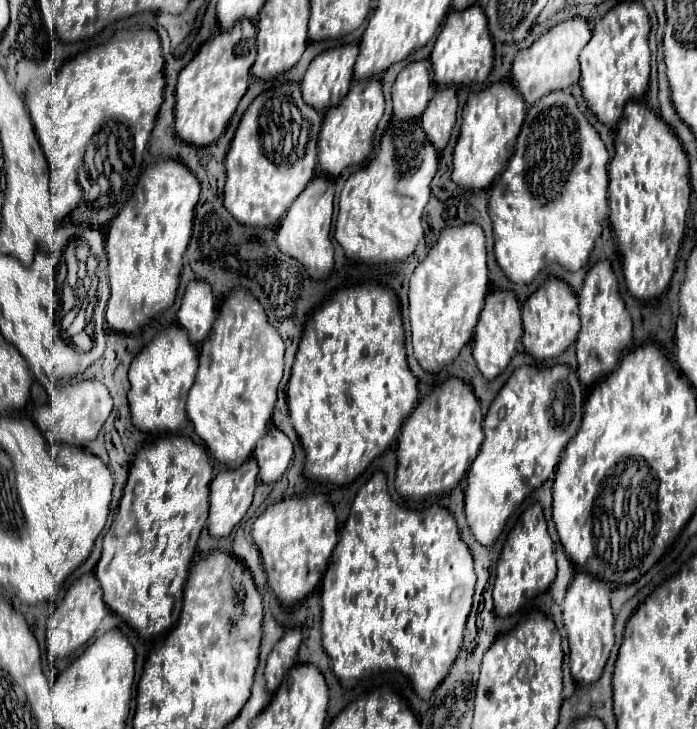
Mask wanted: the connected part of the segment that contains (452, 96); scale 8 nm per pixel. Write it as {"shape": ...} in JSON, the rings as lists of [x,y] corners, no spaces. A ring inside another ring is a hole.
{"shape":[[[438,86],[432,104],[428,104],[420,120],[426,136],[438,150],[442,150],[450,140],[450,132],[456,122],[456,110],[458,110],[456,86]]]}

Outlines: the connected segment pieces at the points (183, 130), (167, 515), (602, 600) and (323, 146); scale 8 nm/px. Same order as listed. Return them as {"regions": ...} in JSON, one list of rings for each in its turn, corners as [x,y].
{"regions":[[[[244,18],[226,32],[216,32],[198,54],[182,68],[176,82],[176,134],[190,144],[208,146],[226,130],[240,98],[250,84],[250,68],[256,60],[256,26]]],[[[174,434],[150,440],[132,460],[116,518],[102,540],[102,558],[94,568],[94,576],[102,586],[108,608],[120,614],[144,638],[160,636],[178,622],[182,610],[182,588],[188,578],[200,530],[208,518],[208,486],[212,478],[214,466],[208,452],[190,438]]],[[[576,572],[562,602],[566,638],[570,644],[570,670],[576,682],[592,684],[600,678],[602,668],[614,646],[614,614],[610,608],[610,584],[588,572]]],[[[380,78],[354,80],[352,88],[348,90],[348,96],[340,100],[338,108],[328,108],[328,112],[324,114],[322,130],[320,130],[318,154],[320,154],[320,168],[330,178],[336,178],[344,168],[362,162],[370,154],[372,136],[382,114],[384,114],[384,96],[382,96]]]]}

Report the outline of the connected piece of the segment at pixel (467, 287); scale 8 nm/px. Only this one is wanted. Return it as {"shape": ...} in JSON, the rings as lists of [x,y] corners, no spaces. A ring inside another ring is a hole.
{"shape":[[[478,224],[444,228],[410,278],[412,348],[420,366],[436,372],[456,360],[462,346],[474,336],[478,314],[488,294],[486,238]]]}

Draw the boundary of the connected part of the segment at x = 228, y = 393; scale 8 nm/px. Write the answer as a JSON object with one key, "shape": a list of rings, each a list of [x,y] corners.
{"shape":[[[234,288],[222,302],[216,324],[200,348],[200,368],[188,392],[186,412],[194,424],[196,434],[202,438],[212,458],[228,468],[238,468],[252,456],[256,442],[266,434],[276,402],[276,388],[284,370],[284,340],[280,332],[268,322],[262,304],[244,288]]]}

